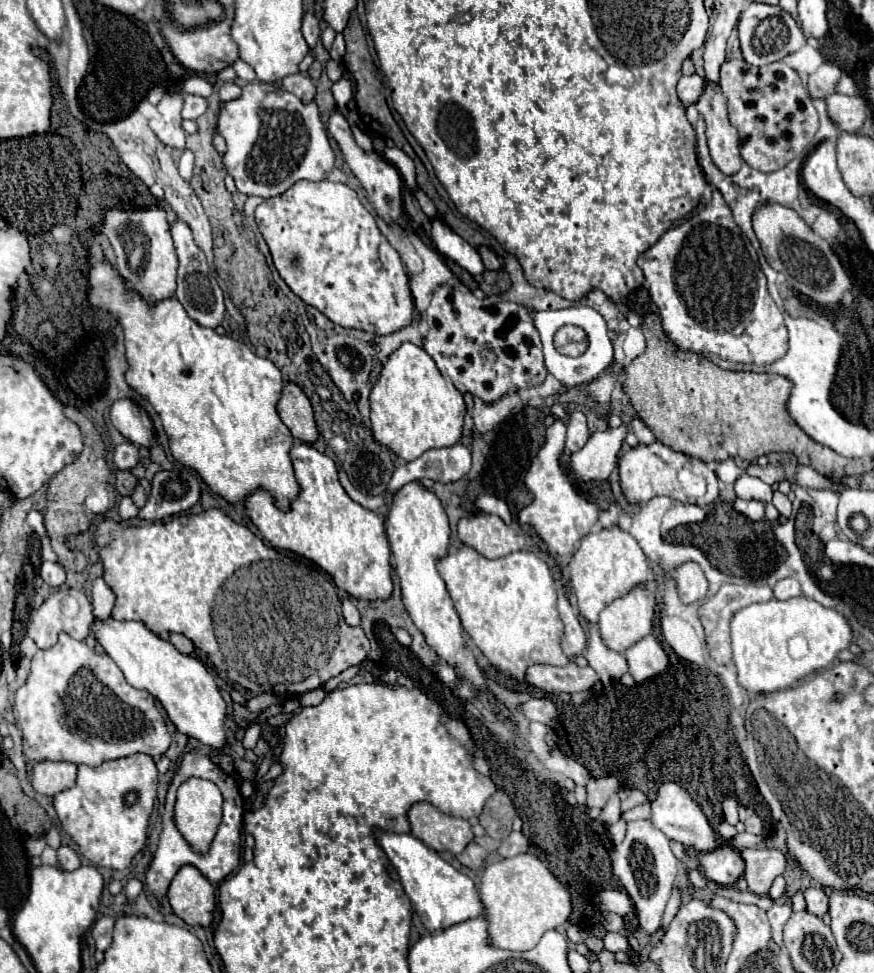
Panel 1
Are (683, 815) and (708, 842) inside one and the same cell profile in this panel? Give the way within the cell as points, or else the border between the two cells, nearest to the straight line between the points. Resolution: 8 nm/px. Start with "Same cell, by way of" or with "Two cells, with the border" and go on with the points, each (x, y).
Same cell, by way of (697, 827)

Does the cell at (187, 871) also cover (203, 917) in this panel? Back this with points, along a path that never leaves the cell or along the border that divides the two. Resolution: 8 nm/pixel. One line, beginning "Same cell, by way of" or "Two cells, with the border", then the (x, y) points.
Same cell, by way of (183, 888)

